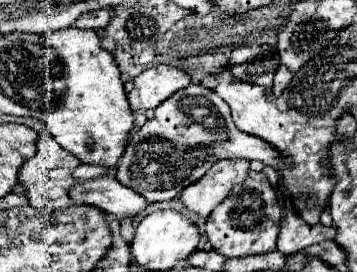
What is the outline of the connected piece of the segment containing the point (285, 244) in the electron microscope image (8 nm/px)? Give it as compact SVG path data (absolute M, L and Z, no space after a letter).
M285 210L279 240L277 240L277 250L283 252L285 256L289 256L315 242L333 240L335 234L337 234L335 226L323 226L323 224L311 226L311 224L303 222L303 218L297 216L295 212Z

